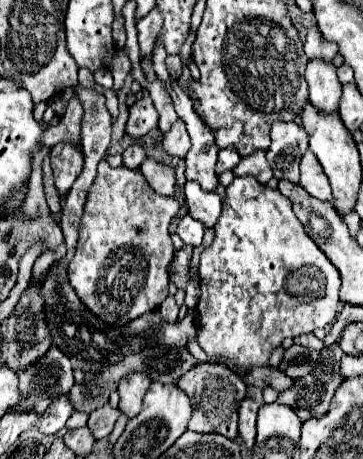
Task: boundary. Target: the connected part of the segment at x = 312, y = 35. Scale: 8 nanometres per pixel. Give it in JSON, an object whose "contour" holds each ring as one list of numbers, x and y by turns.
{"contour":[[311,27,307,33,307,41,305,41,305,55,309,59,321,59,329,63,337,55,337,45,325,41,321,31,317,27]]}

